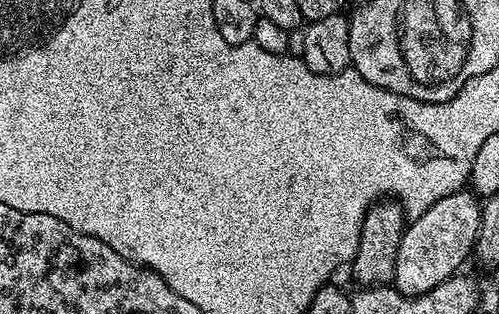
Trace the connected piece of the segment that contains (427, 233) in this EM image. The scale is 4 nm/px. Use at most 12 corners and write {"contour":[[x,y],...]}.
{"contour":[[470,189],[410,219],[395,289],[412,298],[464,269],[483,219]]}

